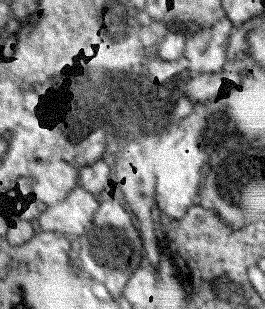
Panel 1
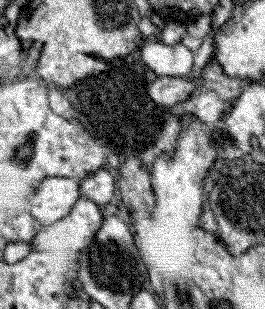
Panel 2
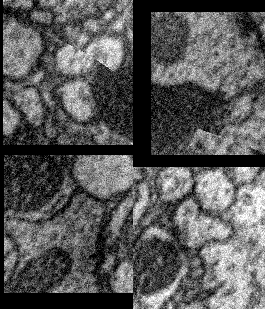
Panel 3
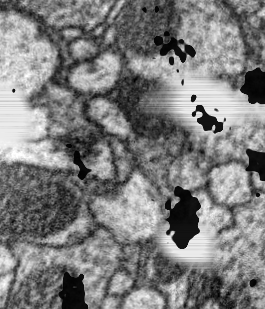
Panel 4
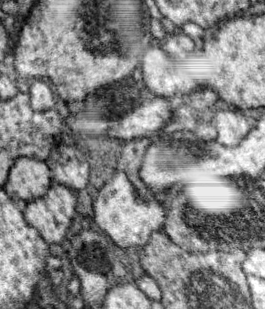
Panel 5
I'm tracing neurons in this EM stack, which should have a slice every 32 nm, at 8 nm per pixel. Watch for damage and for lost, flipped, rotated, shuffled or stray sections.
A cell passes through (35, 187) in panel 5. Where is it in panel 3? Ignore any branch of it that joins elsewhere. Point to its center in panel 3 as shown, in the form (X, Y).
(214, 192)

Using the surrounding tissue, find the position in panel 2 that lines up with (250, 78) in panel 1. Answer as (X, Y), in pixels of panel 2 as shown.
(218, 80)

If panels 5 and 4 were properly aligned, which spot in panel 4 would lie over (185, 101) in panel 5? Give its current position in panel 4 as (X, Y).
(81, 98)

